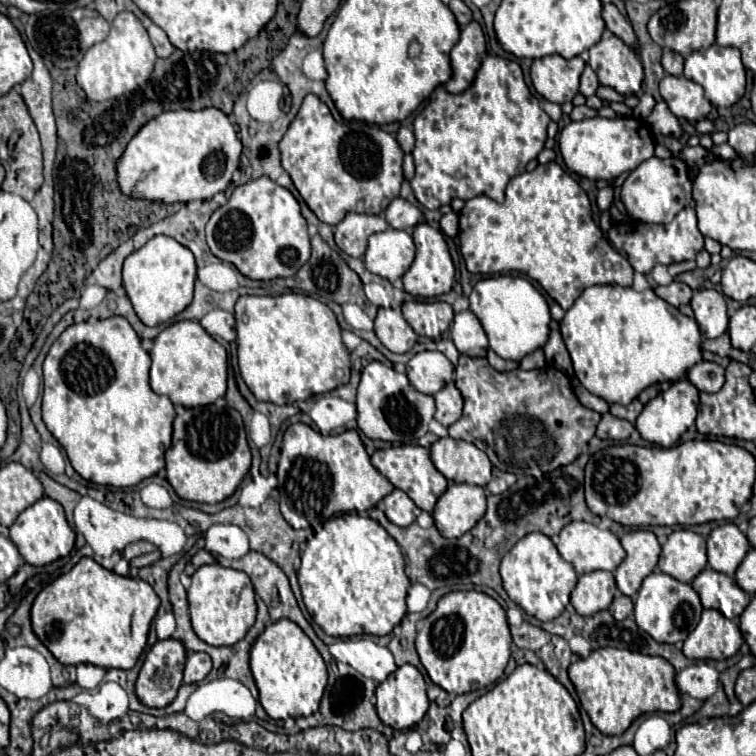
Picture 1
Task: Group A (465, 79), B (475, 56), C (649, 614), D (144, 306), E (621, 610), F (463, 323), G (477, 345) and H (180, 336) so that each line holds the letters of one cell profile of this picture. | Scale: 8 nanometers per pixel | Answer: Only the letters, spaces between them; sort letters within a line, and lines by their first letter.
A B
C
D
E
F G
H

